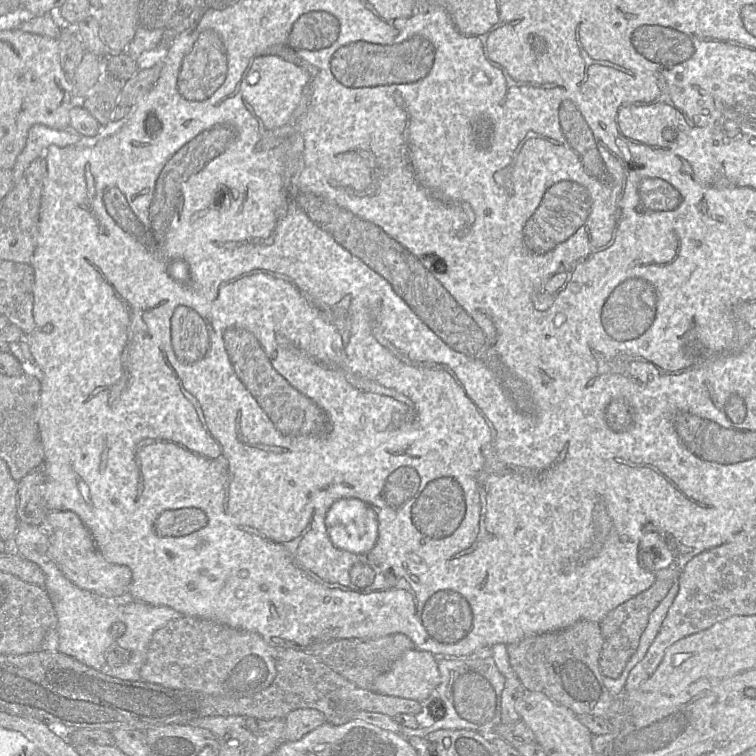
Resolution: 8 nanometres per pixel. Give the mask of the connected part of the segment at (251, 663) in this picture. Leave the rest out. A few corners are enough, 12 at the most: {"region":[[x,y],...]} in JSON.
{"region":[[184,616],[139,681],[248,697],[275,679],[255,632]]}

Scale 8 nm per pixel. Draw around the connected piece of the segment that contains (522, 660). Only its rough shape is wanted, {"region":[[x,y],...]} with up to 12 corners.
{"region":[[599,623],[508,644],[526,691],[609,718]]}

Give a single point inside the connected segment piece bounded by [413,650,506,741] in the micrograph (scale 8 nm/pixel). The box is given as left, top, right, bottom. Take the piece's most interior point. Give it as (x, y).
(470, 688)

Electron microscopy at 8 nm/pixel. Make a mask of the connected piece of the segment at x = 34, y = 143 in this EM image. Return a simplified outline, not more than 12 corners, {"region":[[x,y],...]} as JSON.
{"region":[[33,125],[13,167],[13,186],[50,145],[92,147],[103,135],[82,136]]}

